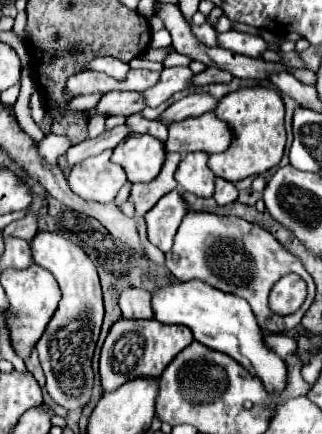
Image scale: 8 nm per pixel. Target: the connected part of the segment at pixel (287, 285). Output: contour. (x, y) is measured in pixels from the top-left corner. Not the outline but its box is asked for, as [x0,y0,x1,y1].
[270,275,306,315]

